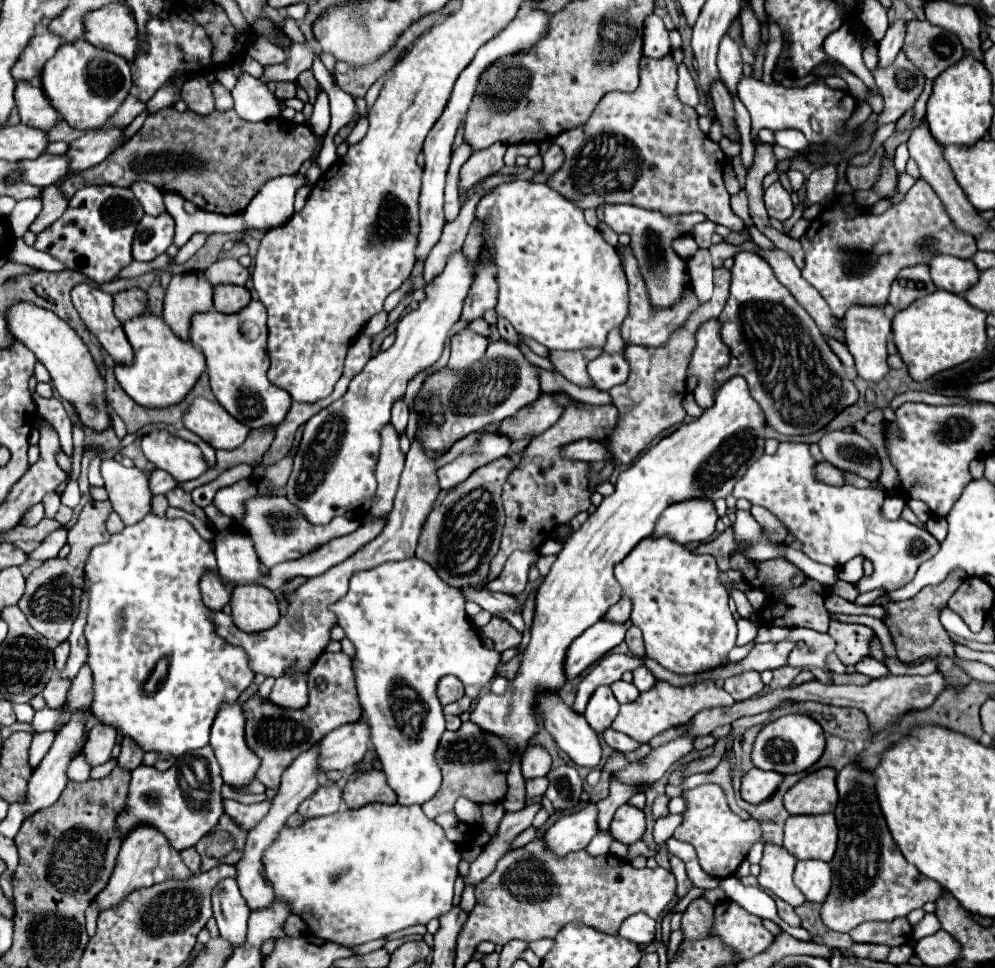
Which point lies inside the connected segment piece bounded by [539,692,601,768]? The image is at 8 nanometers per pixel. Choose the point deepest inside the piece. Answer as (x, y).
(571, 732)

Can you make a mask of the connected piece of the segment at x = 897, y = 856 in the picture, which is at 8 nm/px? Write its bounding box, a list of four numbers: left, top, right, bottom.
[821,764,943,932]

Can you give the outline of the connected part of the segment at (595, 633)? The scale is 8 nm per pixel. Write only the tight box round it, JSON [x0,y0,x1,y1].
[565,620,627,678]

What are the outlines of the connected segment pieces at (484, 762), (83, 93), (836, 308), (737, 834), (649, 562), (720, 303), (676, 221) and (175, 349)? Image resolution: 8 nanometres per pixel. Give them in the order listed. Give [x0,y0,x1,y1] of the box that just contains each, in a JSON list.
[[423,722,507,818],[41,40,133,130],[799,180,977,318],[673,784,761,878],[615,538,737,674],[607,268,731,466],[605,204,705,310],[115,312,205,408]]

